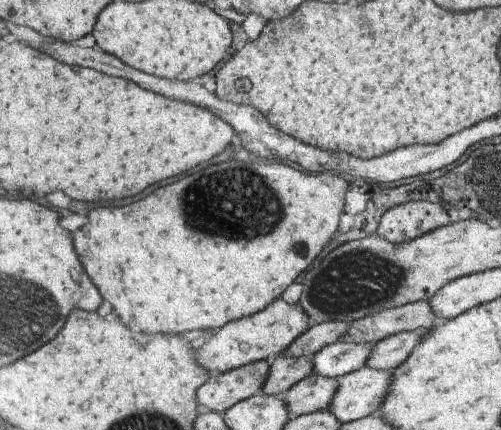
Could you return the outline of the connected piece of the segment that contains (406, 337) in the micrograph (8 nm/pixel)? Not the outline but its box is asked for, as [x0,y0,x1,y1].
[365,330,426,371]

